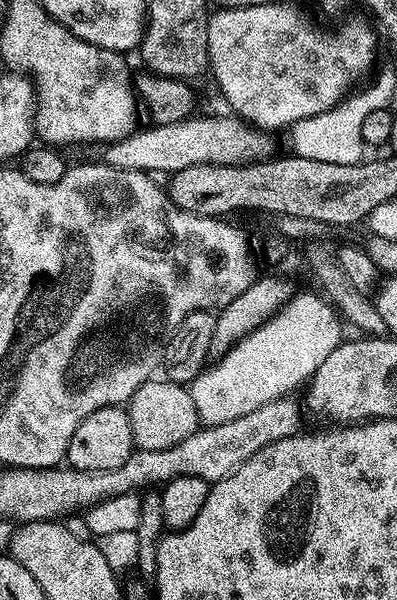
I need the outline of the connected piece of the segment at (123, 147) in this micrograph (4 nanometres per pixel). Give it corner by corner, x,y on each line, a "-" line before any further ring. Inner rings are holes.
196,114
194,117
188,117
169,125
161,125
160,123
147,125
144,131
143,128
137,129
129,137
106,144
102,148
102,162
106,163
109,167
116,167
118,171
145,171
148,173
156,173
155,171
174,173
194,163
242,165
244,163
256,162
264,154
262,151
267,147
267,139
269,139
268,132
254,125
244,123
242,119
236,117
234,114
226,114
199,116

